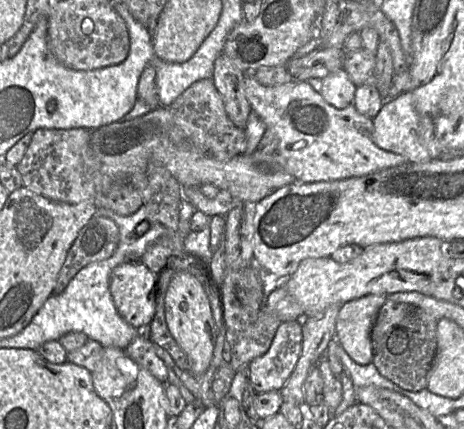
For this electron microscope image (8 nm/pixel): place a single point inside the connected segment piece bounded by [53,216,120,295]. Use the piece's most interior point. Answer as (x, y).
(98, 240)

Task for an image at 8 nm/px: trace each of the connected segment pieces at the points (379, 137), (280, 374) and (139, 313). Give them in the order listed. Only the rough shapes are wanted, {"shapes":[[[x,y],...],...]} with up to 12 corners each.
{"shapes":[[[410,91],[386,100],[374,141],[410,162],[431,160]],[[301,320],[282,322],[248,366],[259,394],[280,391],[302,350]],[[142,261],[111,273],[120,316],[135,328],[155,313],[160,275]]]}

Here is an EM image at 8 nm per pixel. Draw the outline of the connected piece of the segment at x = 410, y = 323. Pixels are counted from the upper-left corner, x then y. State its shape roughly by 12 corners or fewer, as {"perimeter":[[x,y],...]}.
{"perimeter":[[386,299],[372,363],[404,390],[427,389],[438,321]]}

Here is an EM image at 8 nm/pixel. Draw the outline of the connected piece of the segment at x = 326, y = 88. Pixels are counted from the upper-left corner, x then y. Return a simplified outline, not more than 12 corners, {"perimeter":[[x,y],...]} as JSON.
{"perimeter":[[344,68],[322,81],[321,95],[337,109],[353,103],[356,86]]}

